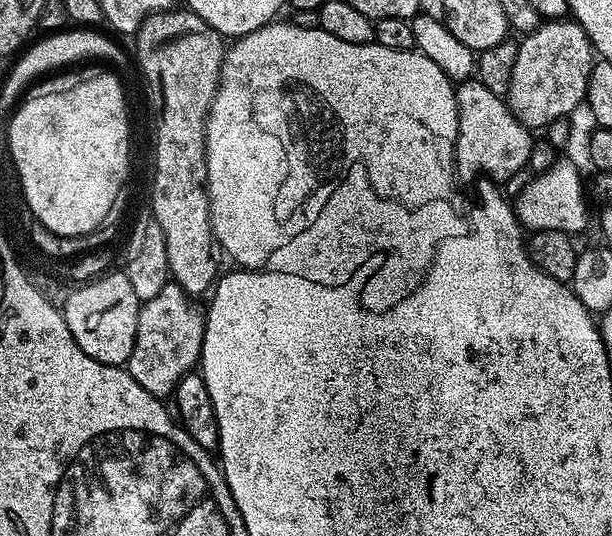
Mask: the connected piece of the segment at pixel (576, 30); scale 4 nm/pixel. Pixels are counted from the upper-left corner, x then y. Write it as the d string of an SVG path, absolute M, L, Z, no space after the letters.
M549 20L538 26L535 32L520 39L515 68L511 68L511 80L507 91L509 110L530 132L541 132L559 117L570 117L577 105L584 103L589 89L589 74L593 71L595 51L589 37L576 20Z

